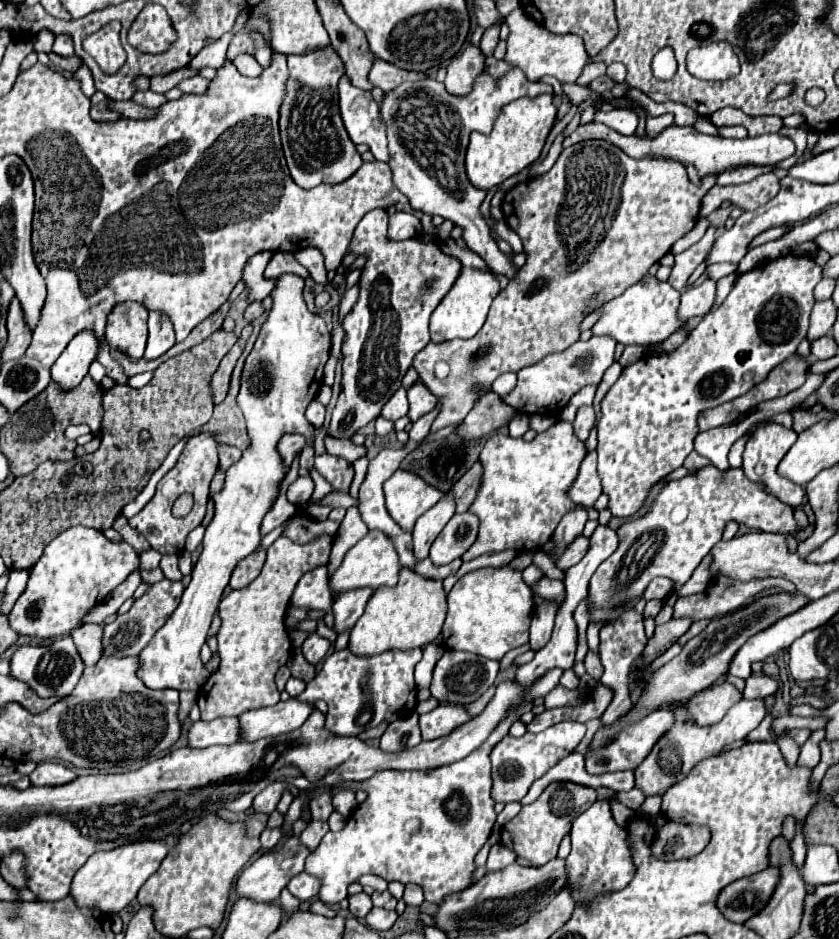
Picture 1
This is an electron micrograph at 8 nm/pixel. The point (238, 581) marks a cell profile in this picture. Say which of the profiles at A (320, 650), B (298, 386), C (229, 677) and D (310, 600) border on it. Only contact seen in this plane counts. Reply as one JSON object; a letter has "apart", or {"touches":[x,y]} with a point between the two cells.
{"A":"apart","B":{"touches":[238,562]},"C":{"touches":[256,576]},"D":"apart"}

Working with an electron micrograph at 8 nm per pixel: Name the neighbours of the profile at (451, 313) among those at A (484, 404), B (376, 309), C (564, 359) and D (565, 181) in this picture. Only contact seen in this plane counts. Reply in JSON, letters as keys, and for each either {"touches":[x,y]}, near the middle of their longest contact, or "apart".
{"A":"apart","B":{"touches":[440,302]},"C":"apart","D":{"touches":[476,332]}}

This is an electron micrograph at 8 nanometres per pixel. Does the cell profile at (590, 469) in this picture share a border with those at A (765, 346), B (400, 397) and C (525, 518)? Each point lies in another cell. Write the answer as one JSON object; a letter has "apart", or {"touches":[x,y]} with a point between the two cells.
{"A":{"touches":[598,472]},"B":"apart","C":{"touches":[575,480]}}

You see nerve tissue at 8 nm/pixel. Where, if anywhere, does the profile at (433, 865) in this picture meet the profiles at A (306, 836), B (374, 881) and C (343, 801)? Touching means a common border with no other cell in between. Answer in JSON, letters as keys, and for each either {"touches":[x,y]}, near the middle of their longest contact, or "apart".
{"A":{"touches":[320,841]},"B":{"touches":[374,875]},"C":{"touches":[344,789]}}

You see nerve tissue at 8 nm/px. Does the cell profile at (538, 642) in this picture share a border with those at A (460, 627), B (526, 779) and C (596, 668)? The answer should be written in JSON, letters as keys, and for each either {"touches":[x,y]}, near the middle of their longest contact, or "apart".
{"A":{"touches":[530,624]},"B":"apart","C":"apart"}

